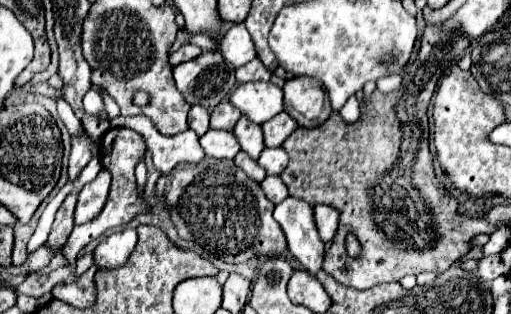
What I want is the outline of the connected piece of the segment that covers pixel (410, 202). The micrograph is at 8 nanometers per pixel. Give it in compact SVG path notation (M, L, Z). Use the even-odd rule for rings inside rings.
M428 25L428 27L424 29L424 35L422 35L418 59L416 59L414 63L408 63L408 67L406 67L406 71L404 71L402 87L400 87L398 91L390 93L390 95L382 95L380 91L374 91L374 95L372 95L372 105L364 103L364 105L366 105L366 119L358 119L356 123L344 123L344 119L342 119L338 113L332 113L332 117L330 117L326 123L322 123L322 125L318 125L318 127L312 127L312 129L298 127L298 129L284 141L282 147L284 147L286 153L290 155L290 163L288 163L288 167L282 171L280 177L282 177L282 181L286 183L290 195L292 195L292 197L298 197L298 199L302 199L302 201L306 201L306 203L310 203L310 205L320 205L320 203L332 205L332 207L336 207L338 213L340 213L338 231L336 231L336 235L334 235L334 239L332 239L332 247L326 251L326 257L324 257L324 271L326 271L328 275L332 275L338 283L342 283L342 285L346 285L346 287L354 287L354 289L368 289L368 287L378 285L378 283L400 281L400 279L406 277L406 275L418 275L418 273L422 273L422 271L434 271L434 273L446 271L452 263L460 261L460 259L468 253L468 249L470 249L470 245L472 245L472 243L470 243L472 235L482 233L482 231L490 231L490 229L486 227L486 223L480 223L480 221L470 221L470 227L464 227L464 225L466 225L466 219L456 213L456 209L458 209L456 199L454 199L454 197L450 195L450 191L438 181L438 177L436 177L436 173L434 173L434 157L432 157L430 147L428 147L428 145L430 145L430 139L428 139L428 137L430 137L430 129L428 129L428 105L430 105L430 99L432 99L432 95L434 95L434 91L436 91L436 85L438 85L440 77L442 77L448 69L452 69L452 65L456 65L456 63L462 59L464 51L470 47L470 43L472 43L472 41L468 41L468 37L460 37L460 33L444 33L444 29L442 29L440 25ZM348 231L354 231L354 233L358 235L358 239L362 241L362 255L360 255L358 259L352 259L352 257L346 253L344 237L346 237Z

